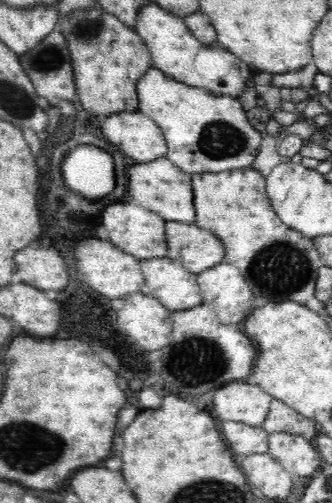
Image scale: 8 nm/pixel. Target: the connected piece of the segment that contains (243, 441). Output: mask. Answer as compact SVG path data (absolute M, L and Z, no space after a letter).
M224 420L218 421L217 427L235 455L268 452L268 432L262 426Z

